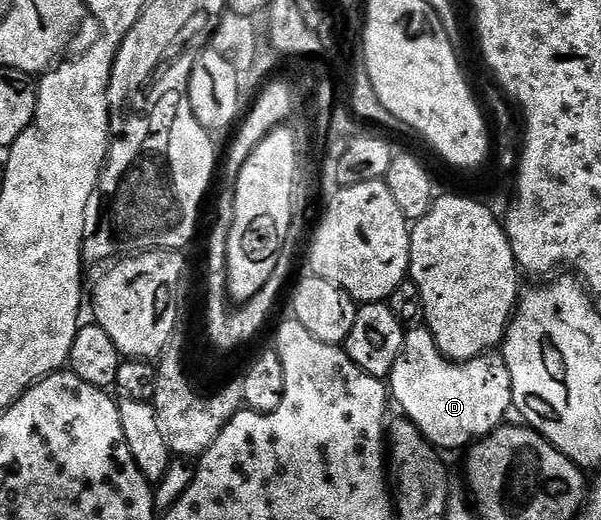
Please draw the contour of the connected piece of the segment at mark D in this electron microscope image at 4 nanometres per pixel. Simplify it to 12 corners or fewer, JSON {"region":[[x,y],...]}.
{"region":[[405,332],[386,381],[395,408],[440,451],[505,424],[510,371],[499,352],[440,354]]}

